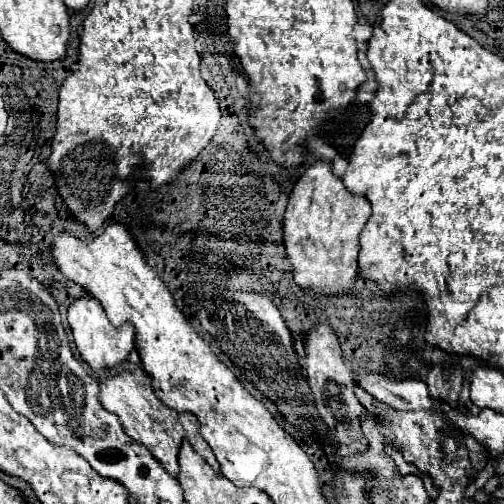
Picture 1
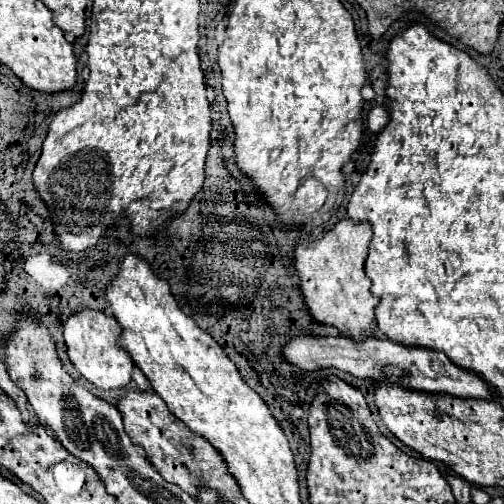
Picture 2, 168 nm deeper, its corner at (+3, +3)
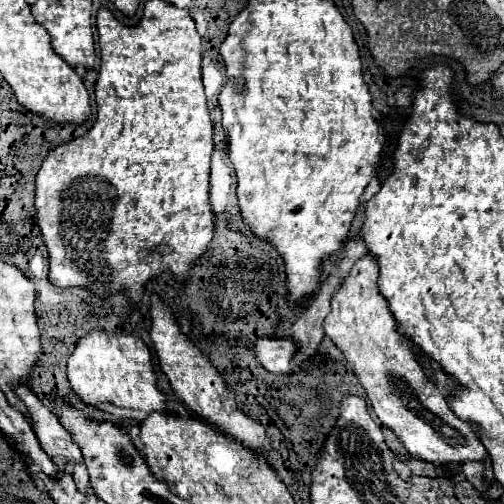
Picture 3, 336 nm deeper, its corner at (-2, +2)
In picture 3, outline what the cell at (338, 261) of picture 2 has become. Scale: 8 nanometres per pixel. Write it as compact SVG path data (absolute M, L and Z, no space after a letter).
M371 255L361 257L353 265L349 277L333 295L331 313L325 317L327 337L351 363L379 421L393 429L413 457L435 465L485 461L487 451L475 427L457 419L447 405L447 395L457 389L455 381L451 381L437 363L431 363L435 369L435 381L427 379L423 367L415 359L415 349L397 333L397 321L391 317L387 301L377 293L377 275L379 265Z

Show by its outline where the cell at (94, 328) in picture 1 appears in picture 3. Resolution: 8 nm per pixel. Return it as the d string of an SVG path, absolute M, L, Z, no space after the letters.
M105 331L87 333L75 347L67 361L67 379L75 395L85 403L101 411L107 411L119 419L143 423L153 411L169 413L169 403L163 391L157 387L155 369L147 345L129 335L107 337Z

